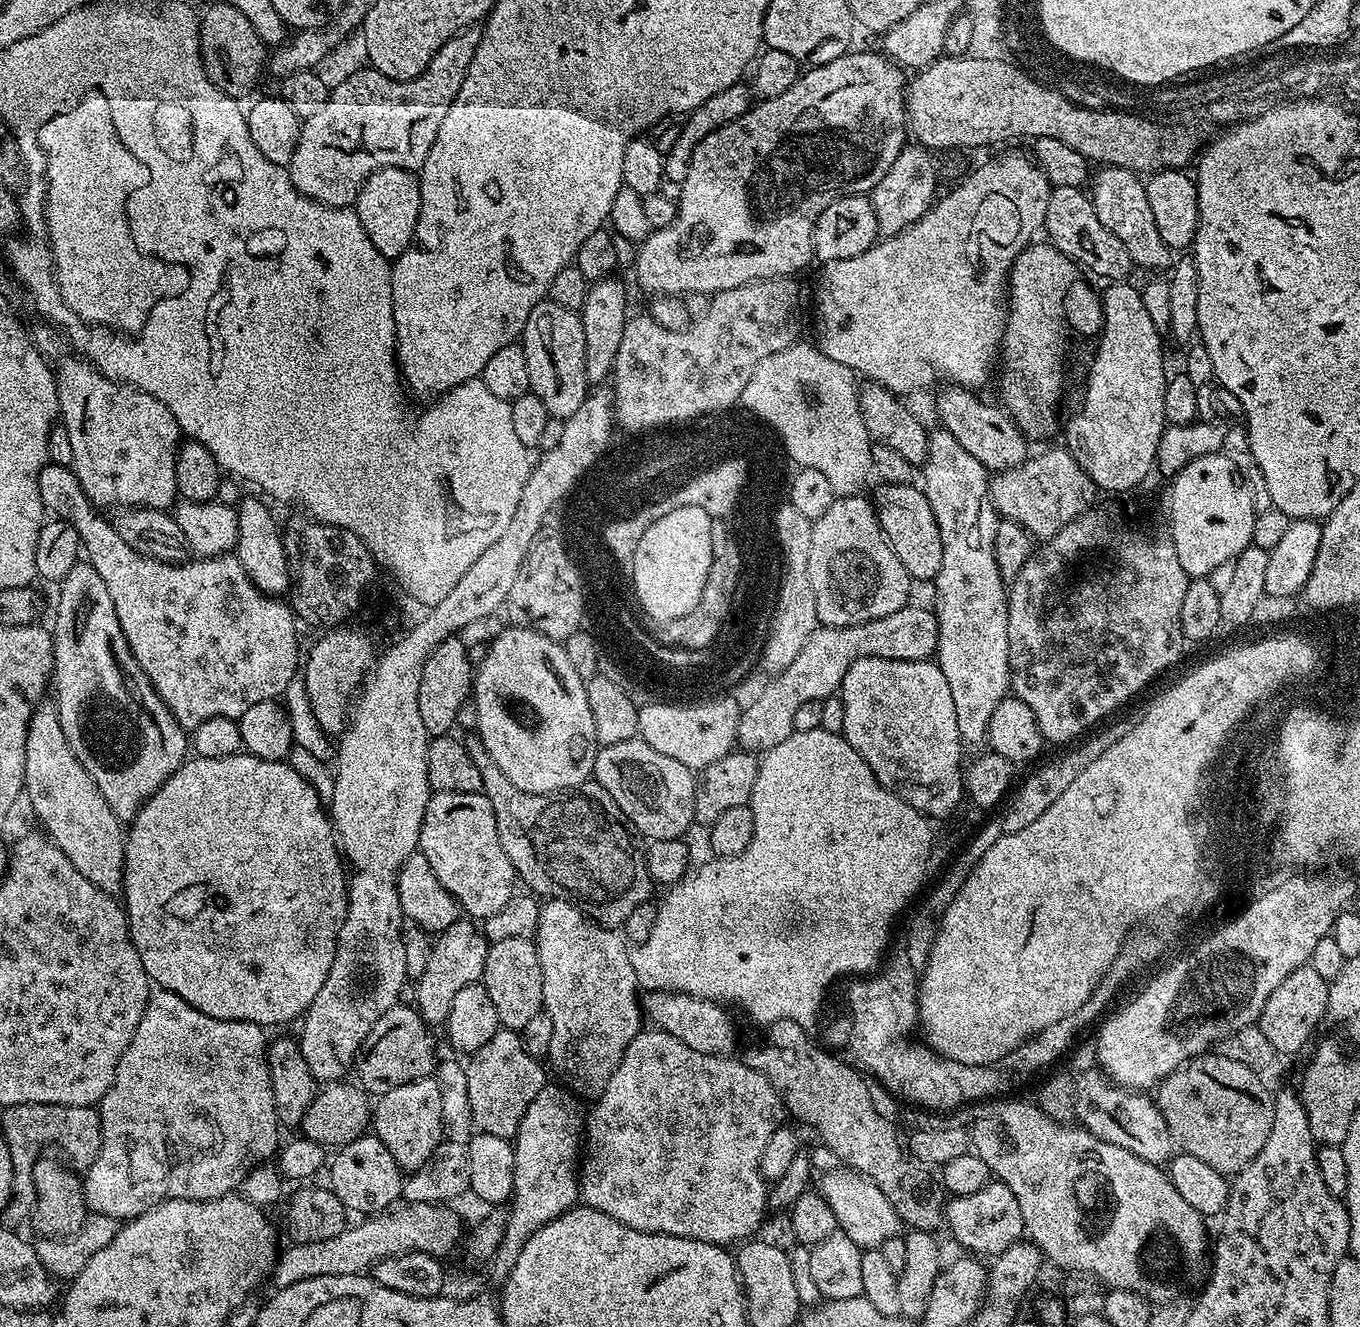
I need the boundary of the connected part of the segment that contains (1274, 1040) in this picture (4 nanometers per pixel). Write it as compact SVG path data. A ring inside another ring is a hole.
M1310 966L1294 970L1290 978L1284 982L1272 994L1266 998L1266 1006L1262 1010L1258 1026L1262 1034L1266 1034L1270 1046L1281 1057L1292 1056L1300 1052L1308 1044L1308 1039L1316 1032L1320 1019L1325 1019L1328 1010L1328 986L1329 981L1318 974Z

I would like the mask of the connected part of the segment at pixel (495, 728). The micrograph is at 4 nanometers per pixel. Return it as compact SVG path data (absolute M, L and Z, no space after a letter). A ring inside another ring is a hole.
M515 626L505 627L505 632L496 641L487 645L487 652L484 661L479 663L474 674L474 699L477 704L478 720L475 731L484 744L484 749L490 754L490 758L510 778L514 786L523 792L533 792L534 794L547 794L549 792L566 792L573 788L579 788L594 773L594 762L598 745L594 734L594 718L590 714L590 702L586 702L586 682L574 671L574 665L570 663L570 658L566 658L566 650L563 643L558 640L551 640L534 630L526 630Z

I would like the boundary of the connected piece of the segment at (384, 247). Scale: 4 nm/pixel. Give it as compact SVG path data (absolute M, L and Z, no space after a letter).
M380 168L356 195L354 211L366 230L366 238L374 242L374 250L388 261L395 261L412 244L420 209L420 182L415 171L407 168Z

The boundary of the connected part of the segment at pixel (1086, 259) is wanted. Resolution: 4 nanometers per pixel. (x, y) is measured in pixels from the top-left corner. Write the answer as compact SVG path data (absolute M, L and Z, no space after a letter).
M1053 188L1050 202L1046 206L1043 231L1048 232L1047 243L1053 244L1059 252L1066 254L1066 258L1073 260L1093 277L1101 276L1104 282L1124 282L1134 272L1130 254L1126 254L1126 246L1122 246L1122 242L1118 242L1118 238L1114 238L1106 226L1102 226L1092 205L1092 197L1084 188Z

